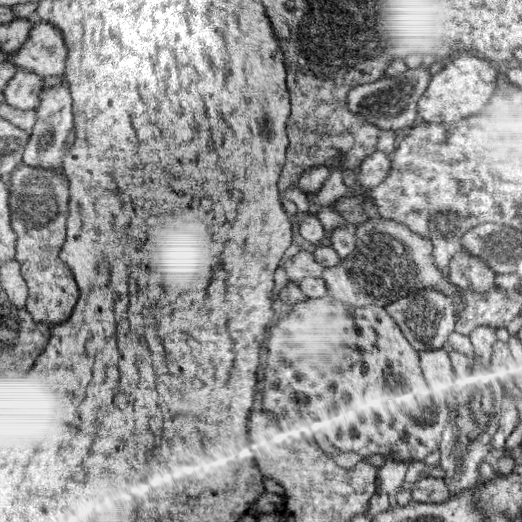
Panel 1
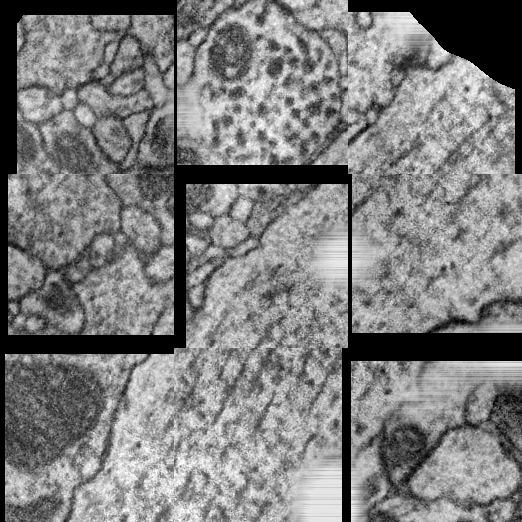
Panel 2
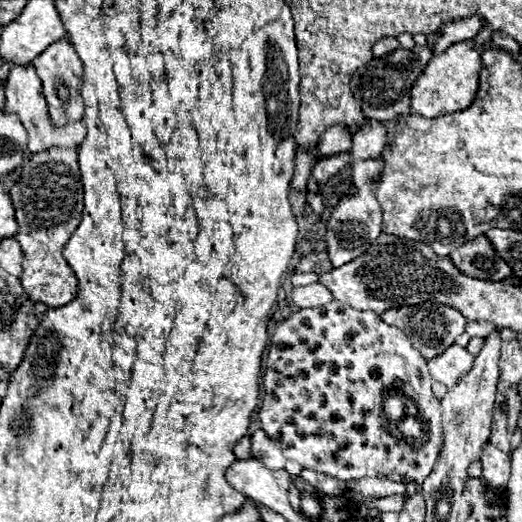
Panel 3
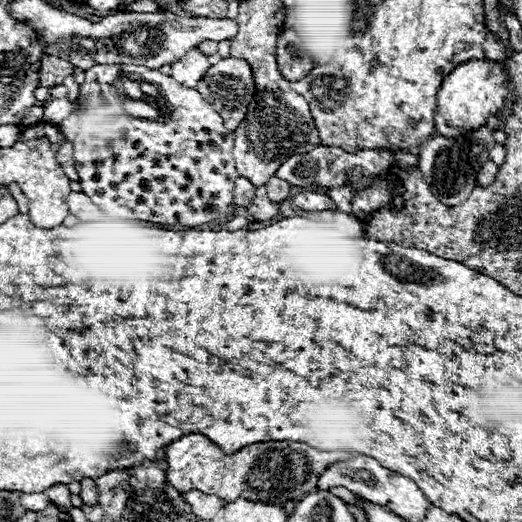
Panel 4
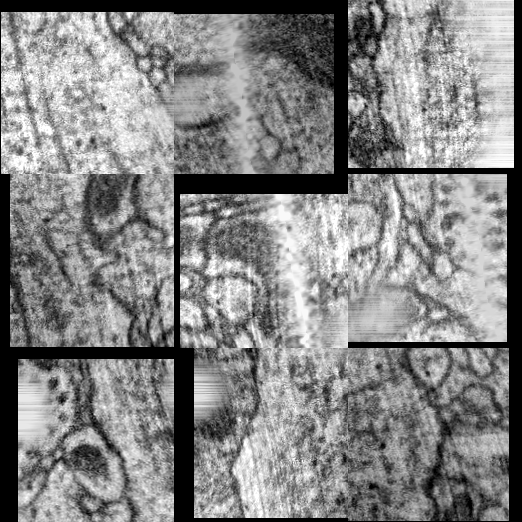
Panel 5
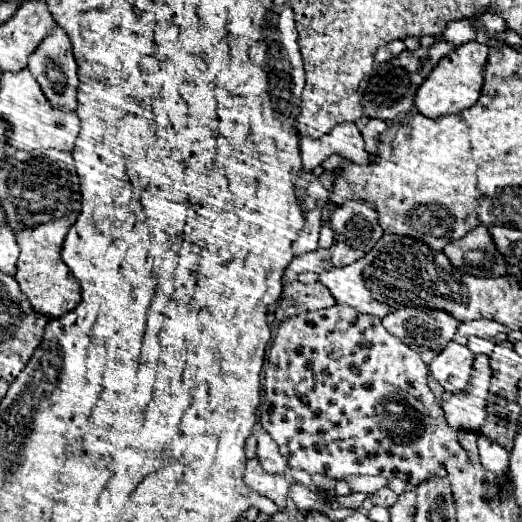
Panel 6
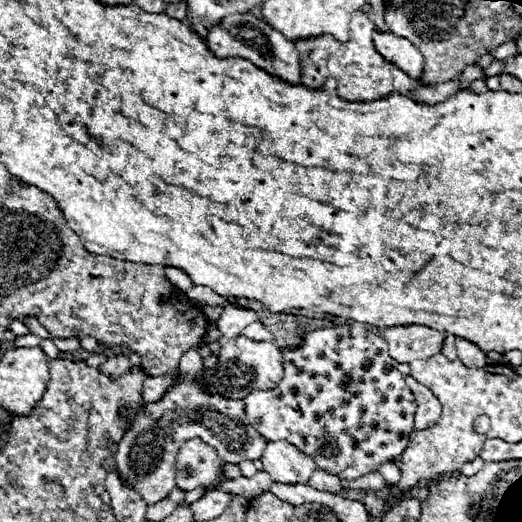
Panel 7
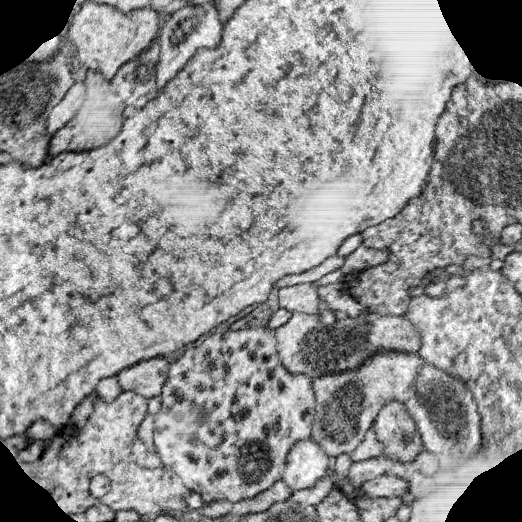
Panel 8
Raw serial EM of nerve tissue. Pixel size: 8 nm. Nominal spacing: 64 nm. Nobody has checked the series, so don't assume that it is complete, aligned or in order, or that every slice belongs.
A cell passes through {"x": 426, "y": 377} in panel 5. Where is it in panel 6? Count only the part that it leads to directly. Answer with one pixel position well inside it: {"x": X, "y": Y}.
{"x": 13, "y": 43}

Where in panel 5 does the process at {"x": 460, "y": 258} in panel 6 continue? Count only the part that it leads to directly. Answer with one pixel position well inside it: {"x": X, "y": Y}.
{"x": 233, "y": 298}

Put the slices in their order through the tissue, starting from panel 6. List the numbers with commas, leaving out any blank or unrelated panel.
6, 3, 4, 1, 2, 8, 7, 5

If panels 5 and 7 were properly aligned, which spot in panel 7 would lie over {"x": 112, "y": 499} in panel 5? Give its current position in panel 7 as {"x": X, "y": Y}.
{"x": 452, "y": 345}

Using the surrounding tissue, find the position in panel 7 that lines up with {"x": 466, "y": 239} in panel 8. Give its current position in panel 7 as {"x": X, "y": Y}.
{"x": 74, "y": 310}

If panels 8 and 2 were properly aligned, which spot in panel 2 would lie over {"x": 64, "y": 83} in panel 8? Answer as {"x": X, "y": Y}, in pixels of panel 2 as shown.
{"x": 498, "y": 417}

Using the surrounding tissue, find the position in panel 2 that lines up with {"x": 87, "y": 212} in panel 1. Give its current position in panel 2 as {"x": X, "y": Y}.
{"x": 367, "y": 415}

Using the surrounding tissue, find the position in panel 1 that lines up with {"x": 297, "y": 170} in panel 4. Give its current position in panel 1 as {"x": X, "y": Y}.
{"x": 339, "y": 240}

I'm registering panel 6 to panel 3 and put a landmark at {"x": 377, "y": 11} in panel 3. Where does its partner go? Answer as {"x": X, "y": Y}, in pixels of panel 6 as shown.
{"x": 387, "y": 18}

